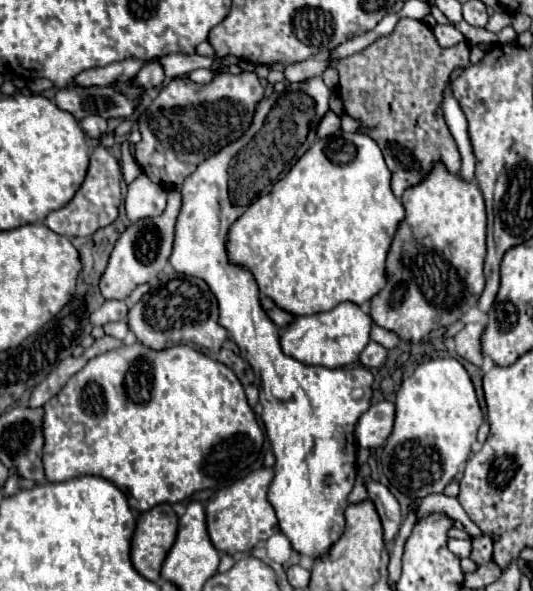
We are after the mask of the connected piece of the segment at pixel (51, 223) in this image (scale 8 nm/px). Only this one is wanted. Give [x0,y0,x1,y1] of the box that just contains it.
[45,144,121,238]

